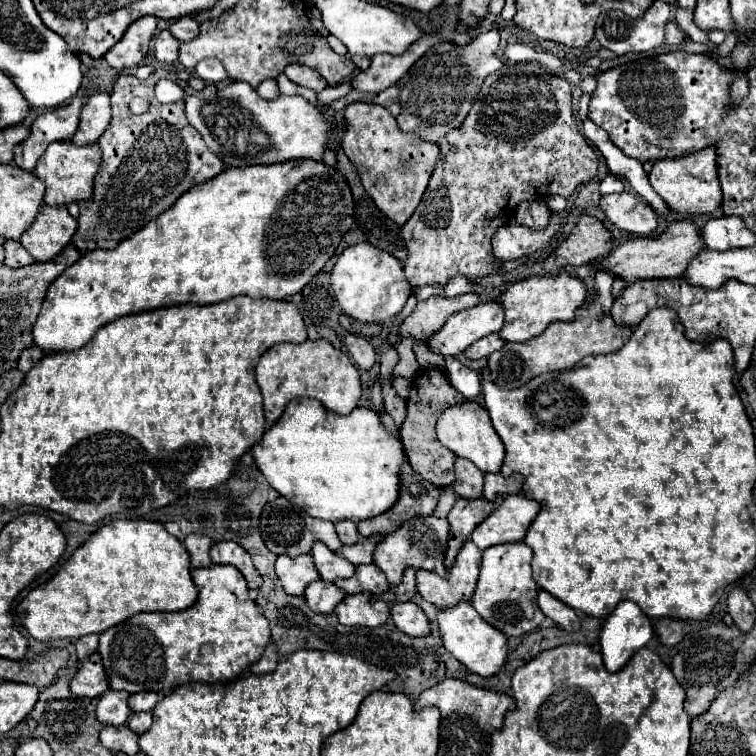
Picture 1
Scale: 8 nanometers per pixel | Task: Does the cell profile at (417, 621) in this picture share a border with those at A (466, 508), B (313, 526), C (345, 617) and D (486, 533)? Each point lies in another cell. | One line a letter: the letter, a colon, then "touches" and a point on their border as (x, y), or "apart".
A: apart
B: apart
C: touches (389, 612)
D: apart

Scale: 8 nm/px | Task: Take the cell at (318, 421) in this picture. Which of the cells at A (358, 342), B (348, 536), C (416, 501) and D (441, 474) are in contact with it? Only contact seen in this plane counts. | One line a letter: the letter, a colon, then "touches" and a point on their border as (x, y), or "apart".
A: apart
B: touches (346, 519)
C: touches (396, 500)
D: touches (402, 446)

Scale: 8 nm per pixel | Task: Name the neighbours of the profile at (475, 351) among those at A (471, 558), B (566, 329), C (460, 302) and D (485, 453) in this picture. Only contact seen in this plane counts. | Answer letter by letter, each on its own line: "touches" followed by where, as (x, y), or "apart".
A: apart
B: touches (496, 350)
C: apart
D: apart

